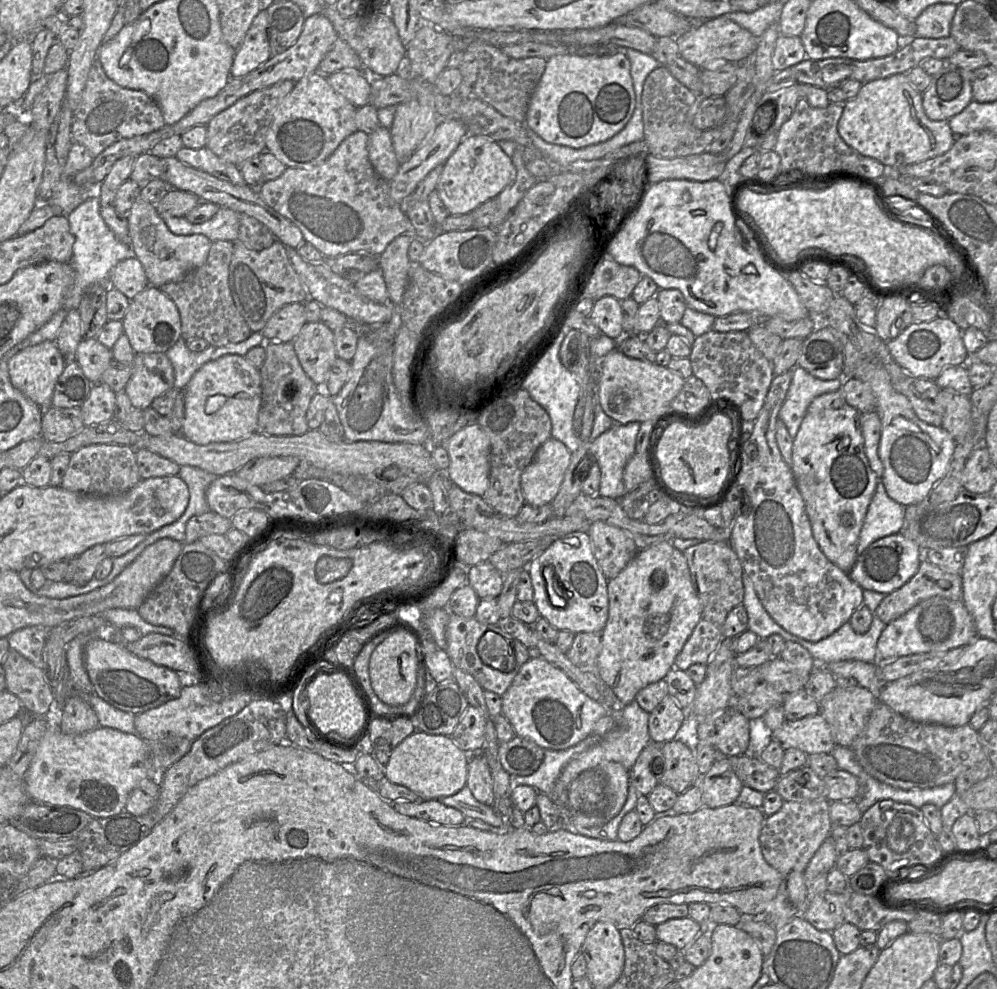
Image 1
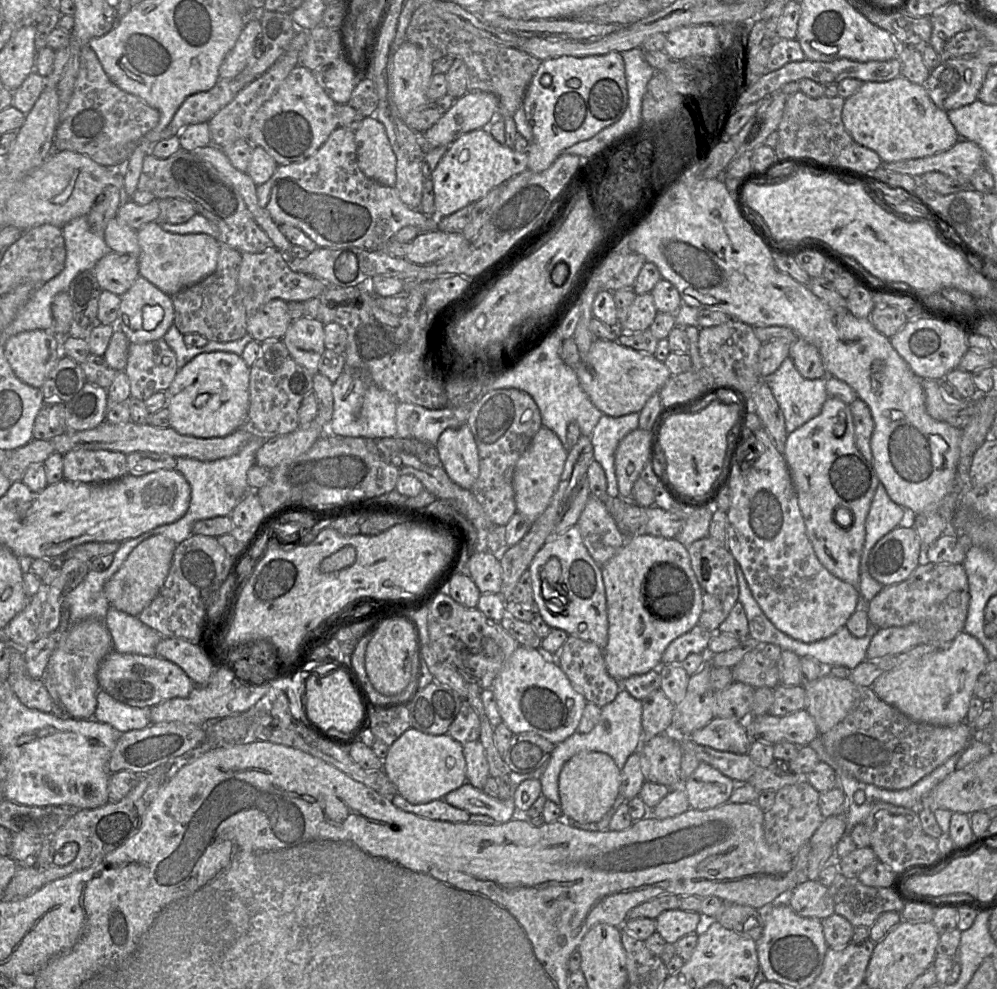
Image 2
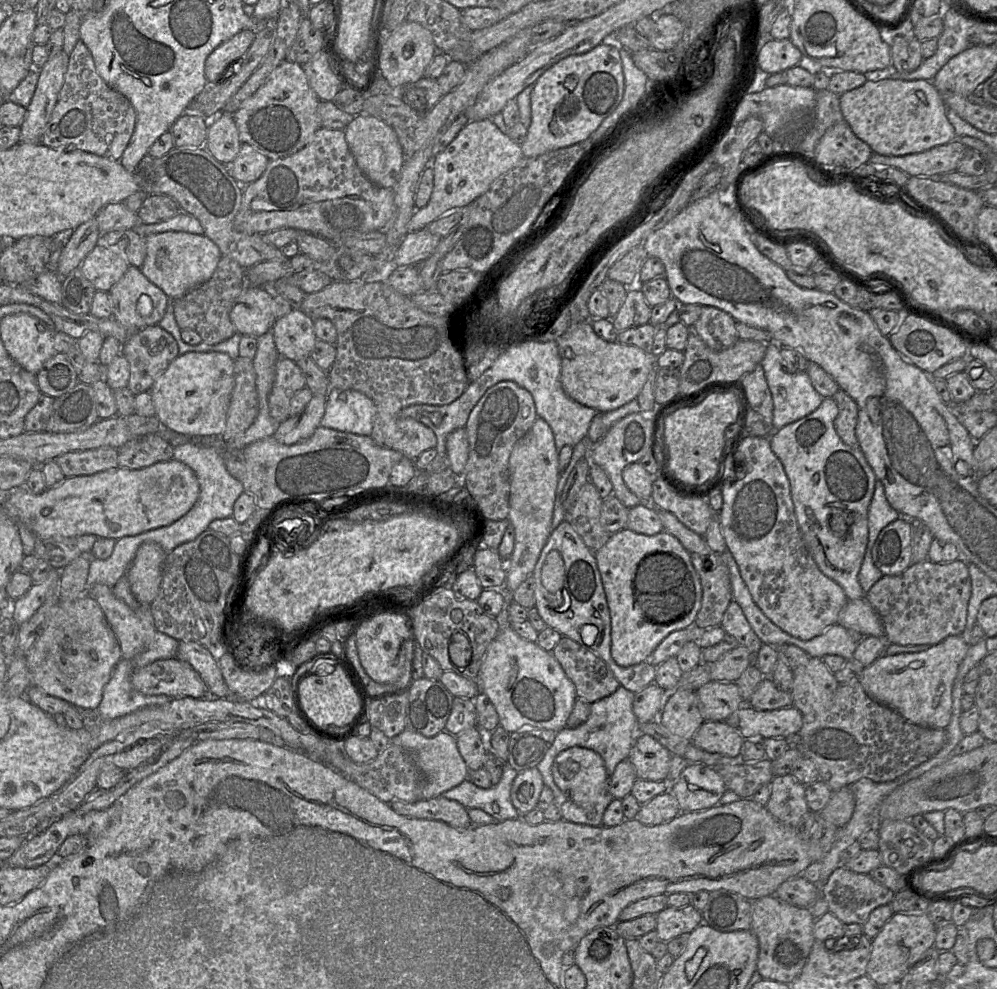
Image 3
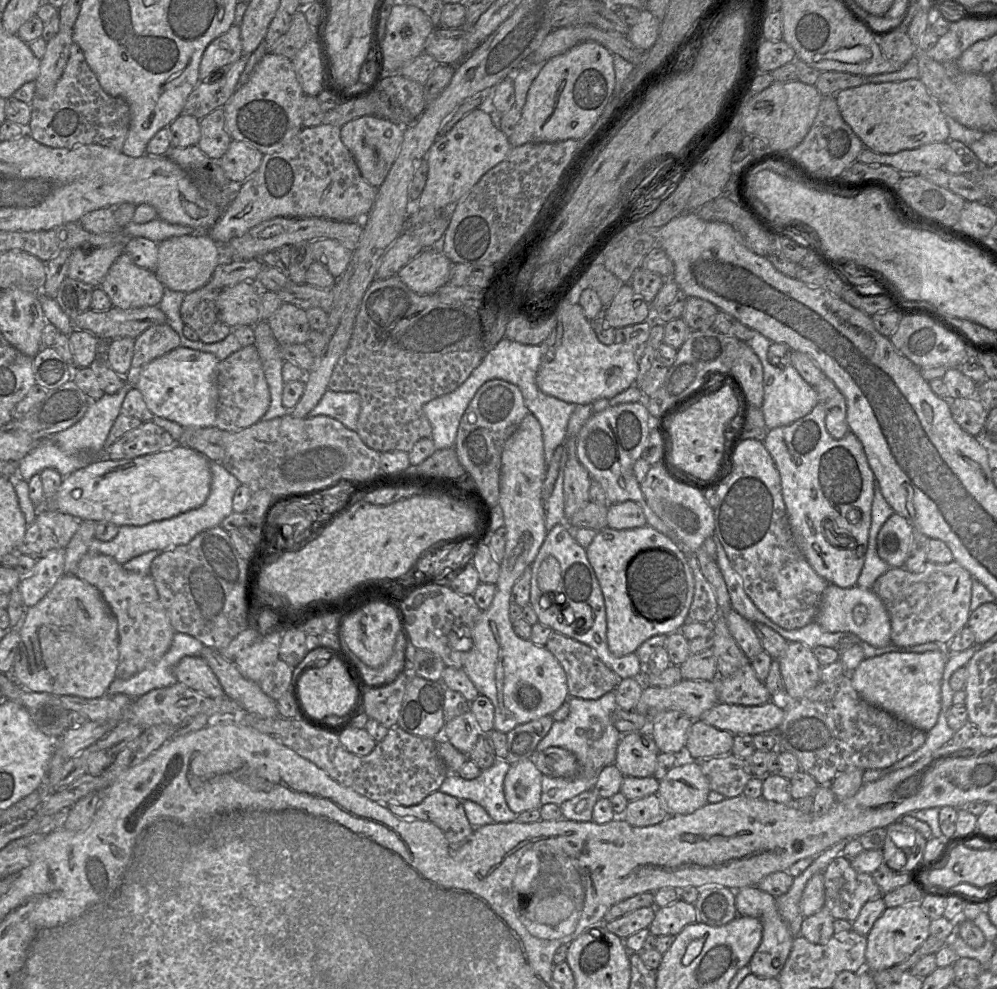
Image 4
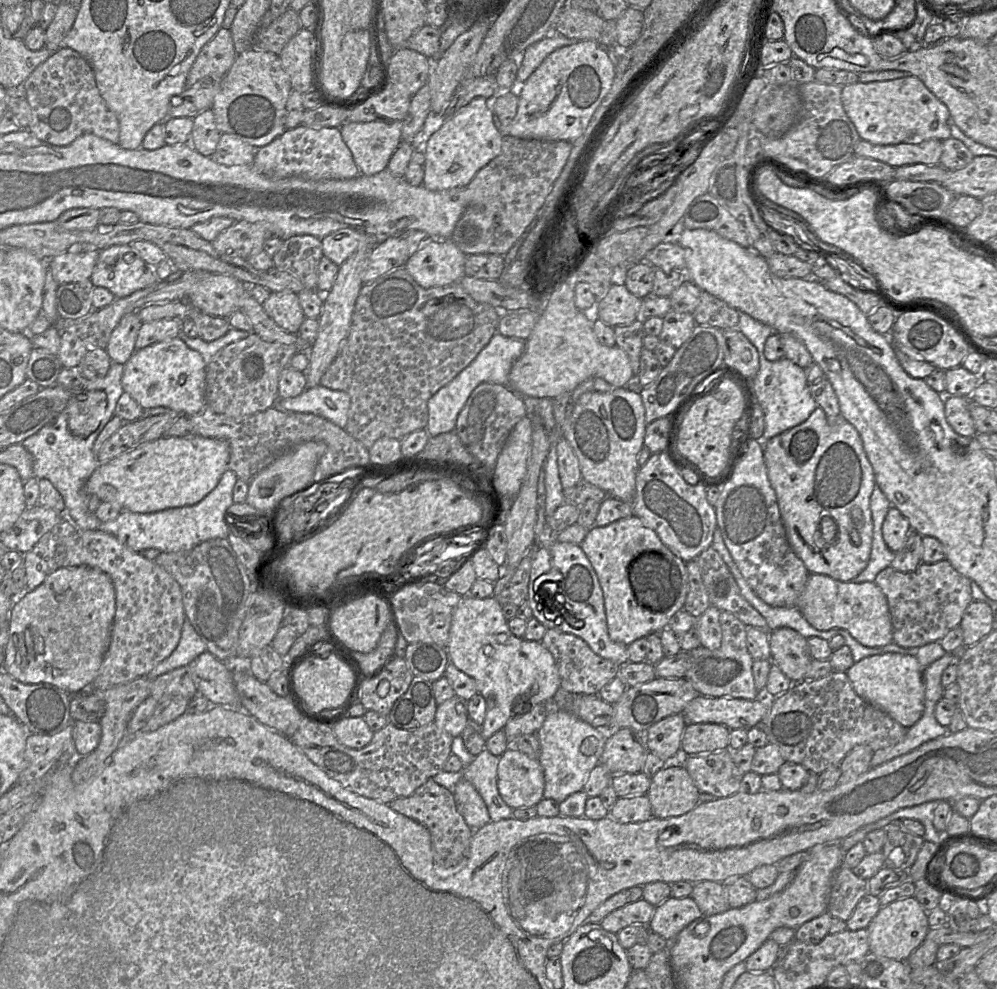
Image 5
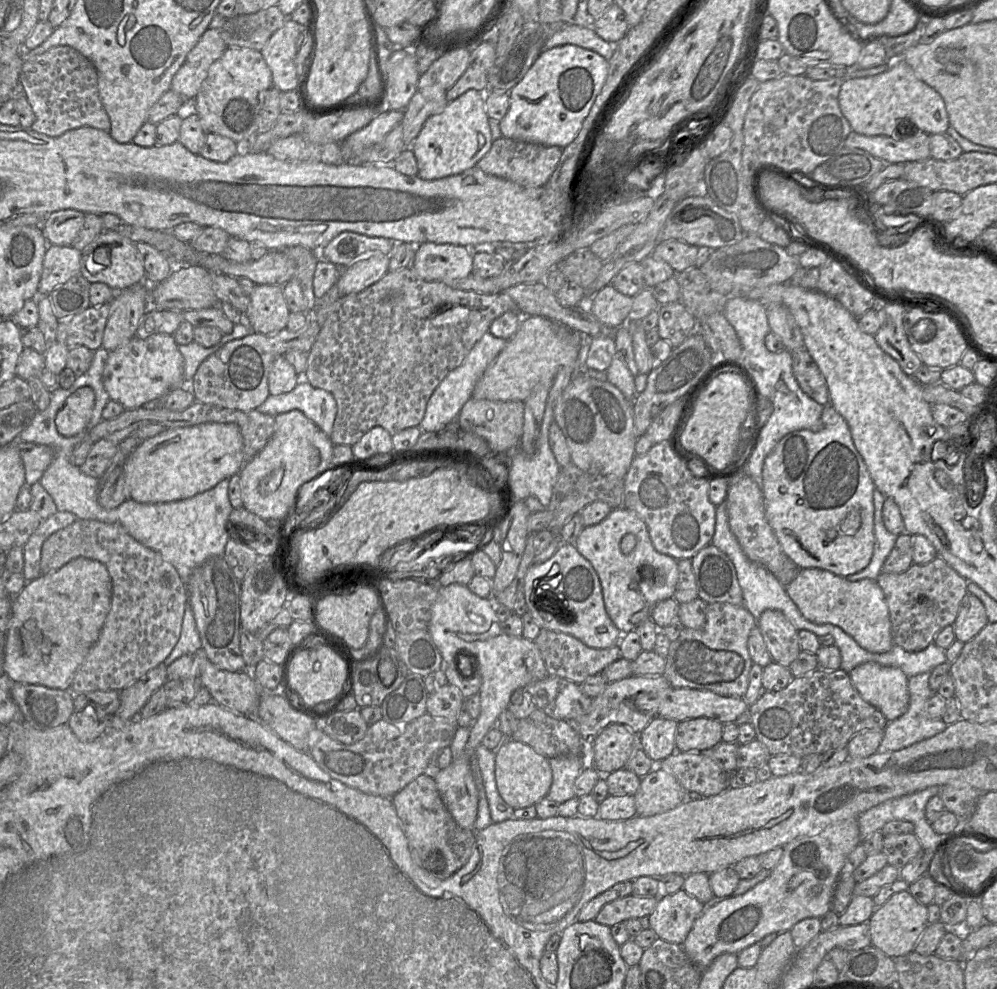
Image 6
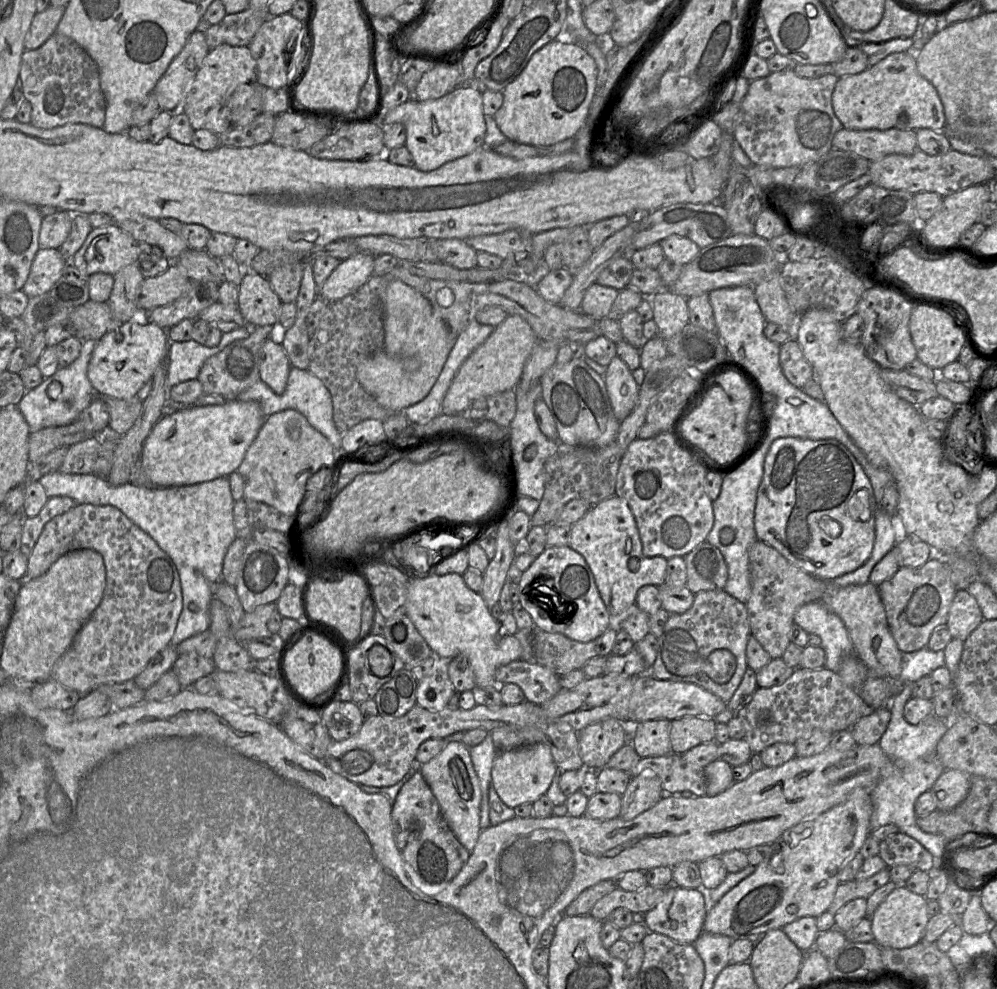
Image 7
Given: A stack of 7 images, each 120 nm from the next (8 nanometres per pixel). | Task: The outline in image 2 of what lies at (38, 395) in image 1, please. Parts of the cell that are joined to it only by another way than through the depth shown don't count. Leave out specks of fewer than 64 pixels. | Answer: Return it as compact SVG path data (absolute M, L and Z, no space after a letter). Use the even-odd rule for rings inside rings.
M48 330L25 331L11 336L4 345L4 353L17 378L41 388L62 356L60 339Z

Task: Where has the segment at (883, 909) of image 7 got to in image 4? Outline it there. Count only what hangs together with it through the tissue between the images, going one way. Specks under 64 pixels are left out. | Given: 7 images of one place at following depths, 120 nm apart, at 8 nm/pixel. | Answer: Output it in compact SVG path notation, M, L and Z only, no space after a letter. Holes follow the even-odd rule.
M920 904L886 908L867 935L868 971L880 972L905 961L930 936L930 923Z

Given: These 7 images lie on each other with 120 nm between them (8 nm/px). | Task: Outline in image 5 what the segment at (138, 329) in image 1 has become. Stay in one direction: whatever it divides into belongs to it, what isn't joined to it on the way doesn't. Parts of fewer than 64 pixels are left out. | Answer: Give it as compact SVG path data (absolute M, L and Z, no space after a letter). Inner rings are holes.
M129 244L101 250L89 280L94 287L109 290L115 298L129 296L159 281L153 268Z

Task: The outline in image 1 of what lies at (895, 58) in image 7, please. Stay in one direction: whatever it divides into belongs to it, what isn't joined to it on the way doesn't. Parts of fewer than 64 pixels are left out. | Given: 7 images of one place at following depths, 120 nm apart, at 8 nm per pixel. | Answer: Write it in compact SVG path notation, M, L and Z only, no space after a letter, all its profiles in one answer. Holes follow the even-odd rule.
M907 73L862 84L857 95L846 100L838 132L848 146L861 156L878 160L888 172L941 156L954 143L948 121L932 121L926 116L922 93L912 86Z

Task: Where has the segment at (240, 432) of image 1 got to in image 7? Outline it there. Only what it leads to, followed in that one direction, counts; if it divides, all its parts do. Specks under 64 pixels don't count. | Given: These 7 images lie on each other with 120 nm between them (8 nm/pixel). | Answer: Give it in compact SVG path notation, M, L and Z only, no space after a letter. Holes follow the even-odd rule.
M134 320L106 331L97 341L87 367L87 377L96 393L118 399L129 399L149 381L156 368L167 359L169 338L166 329Z

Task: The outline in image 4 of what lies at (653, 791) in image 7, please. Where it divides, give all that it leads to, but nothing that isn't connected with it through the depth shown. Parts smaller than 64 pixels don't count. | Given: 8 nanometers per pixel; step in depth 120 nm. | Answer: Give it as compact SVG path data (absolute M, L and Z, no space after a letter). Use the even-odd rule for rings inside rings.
M684 759L661 780L656 792L669 815L690 814L708 803L710 784L700 762Z

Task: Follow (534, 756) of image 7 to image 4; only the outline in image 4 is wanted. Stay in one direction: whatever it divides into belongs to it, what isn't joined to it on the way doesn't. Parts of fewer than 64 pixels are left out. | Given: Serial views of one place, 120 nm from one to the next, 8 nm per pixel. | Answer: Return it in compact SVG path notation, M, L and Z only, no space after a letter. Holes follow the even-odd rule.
M530 759L511 764L504 780L504 795L513 812L540 808L542 776Z

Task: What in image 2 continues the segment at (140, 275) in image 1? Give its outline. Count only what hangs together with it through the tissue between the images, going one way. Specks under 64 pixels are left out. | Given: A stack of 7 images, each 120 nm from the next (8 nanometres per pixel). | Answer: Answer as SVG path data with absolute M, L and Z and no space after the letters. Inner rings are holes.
M110 252L91 270L102 290L118 296L126 293L140 276L138 259Z

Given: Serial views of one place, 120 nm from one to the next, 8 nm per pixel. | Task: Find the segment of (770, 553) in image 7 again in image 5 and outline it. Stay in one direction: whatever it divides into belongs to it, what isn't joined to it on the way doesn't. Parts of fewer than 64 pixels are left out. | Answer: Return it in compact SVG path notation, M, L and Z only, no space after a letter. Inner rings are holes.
M778 628L769 632L771 662L793 683L805 680L812 661L807 639L791 628Z

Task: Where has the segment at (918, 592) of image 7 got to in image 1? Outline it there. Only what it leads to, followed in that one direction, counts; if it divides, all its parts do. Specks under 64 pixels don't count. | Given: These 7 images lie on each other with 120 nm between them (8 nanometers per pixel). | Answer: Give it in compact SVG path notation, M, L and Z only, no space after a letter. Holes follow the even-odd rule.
M924 560L909 581L884 597L874 614L888 624L932 597L962 600L962 577Z

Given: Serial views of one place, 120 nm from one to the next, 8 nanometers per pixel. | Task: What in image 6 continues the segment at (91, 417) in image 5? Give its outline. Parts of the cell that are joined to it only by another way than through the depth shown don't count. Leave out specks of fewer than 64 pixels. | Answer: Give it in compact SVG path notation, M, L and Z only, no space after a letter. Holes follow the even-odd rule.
M82 386L75 390L57 412L55 423L58 432L72 437L83 431L91 419L95 403L92 388Z

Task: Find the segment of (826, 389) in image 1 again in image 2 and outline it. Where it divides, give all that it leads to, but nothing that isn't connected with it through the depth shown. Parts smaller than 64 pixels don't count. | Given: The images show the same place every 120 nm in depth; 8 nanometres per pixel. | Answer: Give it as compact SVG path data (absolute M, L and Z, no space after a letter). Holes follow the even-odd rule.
M790 357L766 380L783 413L788 434L818 416L828 399L826 378L806 379Z

